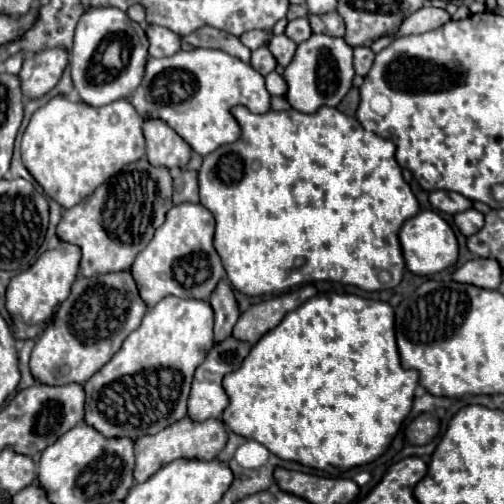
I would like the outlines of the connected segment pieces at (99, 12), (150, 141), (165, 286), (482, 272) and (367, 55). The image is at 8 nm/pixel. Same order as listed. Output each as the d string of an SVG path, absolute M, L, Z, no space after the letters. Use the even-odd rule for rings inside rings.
M89 8L81 16L75 30L75 44L71 50L71 78L79 92L79 100L87 106L105 106L121 98L129 98L143 78L143 64L147 60L147 36L141 26L127 18L117 8ZM113 44L113 70L101 62L107 46Z
M161 120L143 122L147 140L147 160L153 166L185 168L191 160L191 146Z
M179 204L167 212L167 220L155 230L153 240L135 258L131 274L139 296L151 308L165 296L209 300L219 280L225 276L223 264L213 248L213 214L201 204Z
M473 258L459 266L451 278L461 284L473 284L479 288L495 290L501 284L501 272L497 260L491 258Z
M357 46L353 50L353 66L355 66L357 74L365 76L371 70L373 60L375 60L375 52L371 48L367 48L367 46Z

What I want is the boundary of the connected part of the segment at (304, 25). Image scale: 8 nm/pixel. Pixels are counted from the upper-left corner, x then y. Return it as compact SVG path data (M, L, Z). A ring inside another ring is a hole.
M295 18L295 20L291 20L287 24L287 28L285 28L285 36L291 38L295 44L305 42L311 36L311 28L309 28L307 18Z

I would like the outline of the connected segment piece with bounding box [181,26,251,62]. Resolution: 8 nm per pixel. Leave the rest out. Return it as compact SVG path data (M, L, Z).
M203 26L203 28L183 36L181 40L189 42L191 46L197 46L197 48L223 50L231 56L237 56L243 62L249 62L249 56L251 56L251 50L247 46L243 46L237 36L231 36L231 34L227 34L223 30L217 30L217 28L211 28L211 26Z

